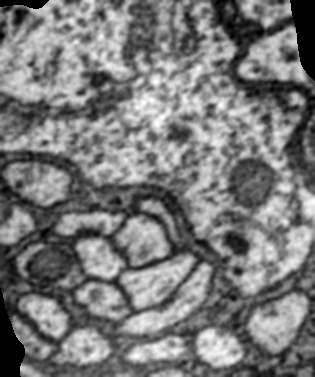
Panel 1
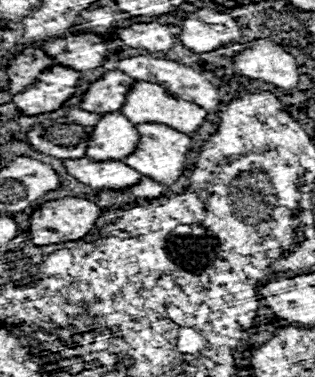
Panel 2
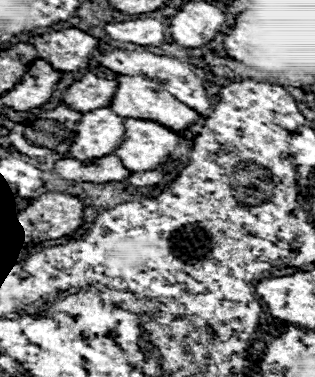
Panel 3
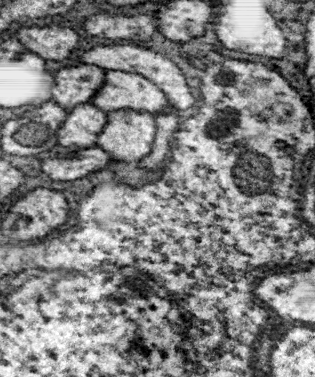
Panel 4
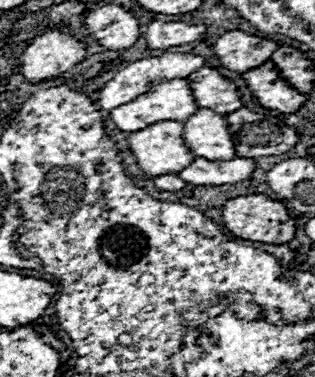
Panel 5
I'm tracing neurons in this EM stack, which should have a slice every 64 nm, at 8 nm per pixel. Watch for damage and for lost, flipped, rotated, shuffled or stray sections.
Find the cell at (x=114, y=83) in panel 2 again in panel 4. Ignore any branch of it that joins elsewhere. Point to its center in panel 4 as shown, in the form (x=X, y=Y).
(x=73, y=86)

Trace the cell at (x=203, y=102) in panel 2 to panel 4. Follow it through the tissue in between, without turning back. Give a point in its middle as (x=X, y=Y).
(x=170, y=79)

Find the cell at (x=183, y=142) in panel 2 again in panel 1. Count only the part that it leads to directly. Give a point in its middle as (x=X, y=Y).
(x=147, y=240)

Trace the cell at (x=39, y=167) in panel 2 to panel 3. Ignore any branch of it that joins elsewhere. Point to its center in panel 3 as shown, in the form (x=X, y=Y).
(x=26, y=178)

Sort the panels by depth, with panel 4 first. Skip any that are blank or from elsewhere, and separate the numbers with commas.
4, 1, 3, 5, 2

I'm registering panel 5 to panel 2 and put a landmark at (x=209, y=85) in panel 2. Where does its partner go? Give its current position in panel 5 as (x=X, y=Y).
(x=105, y=85)

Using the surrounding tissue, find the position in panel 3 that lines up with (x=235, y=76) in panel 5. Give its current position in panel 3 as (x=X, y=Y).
(x=79, y=76)

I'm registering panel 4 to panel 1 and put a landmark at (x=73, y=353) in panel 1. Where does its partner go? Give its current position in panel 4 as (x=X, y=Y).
(x=46, y=41)

